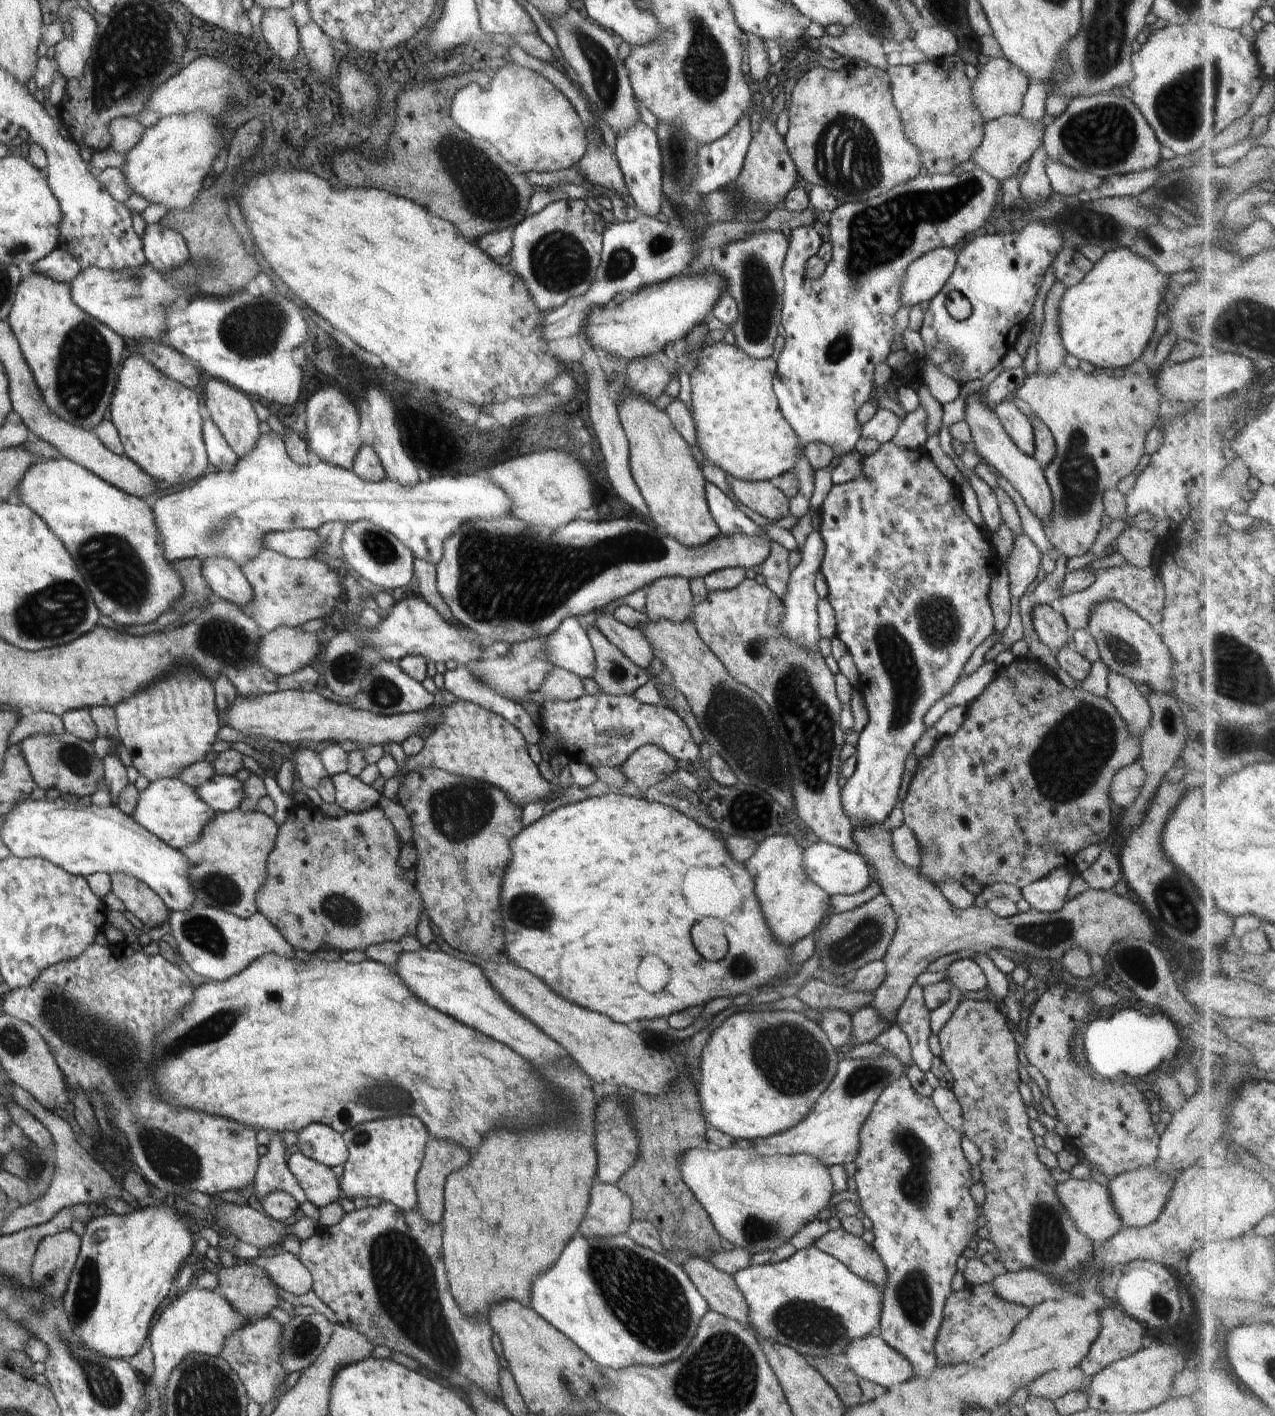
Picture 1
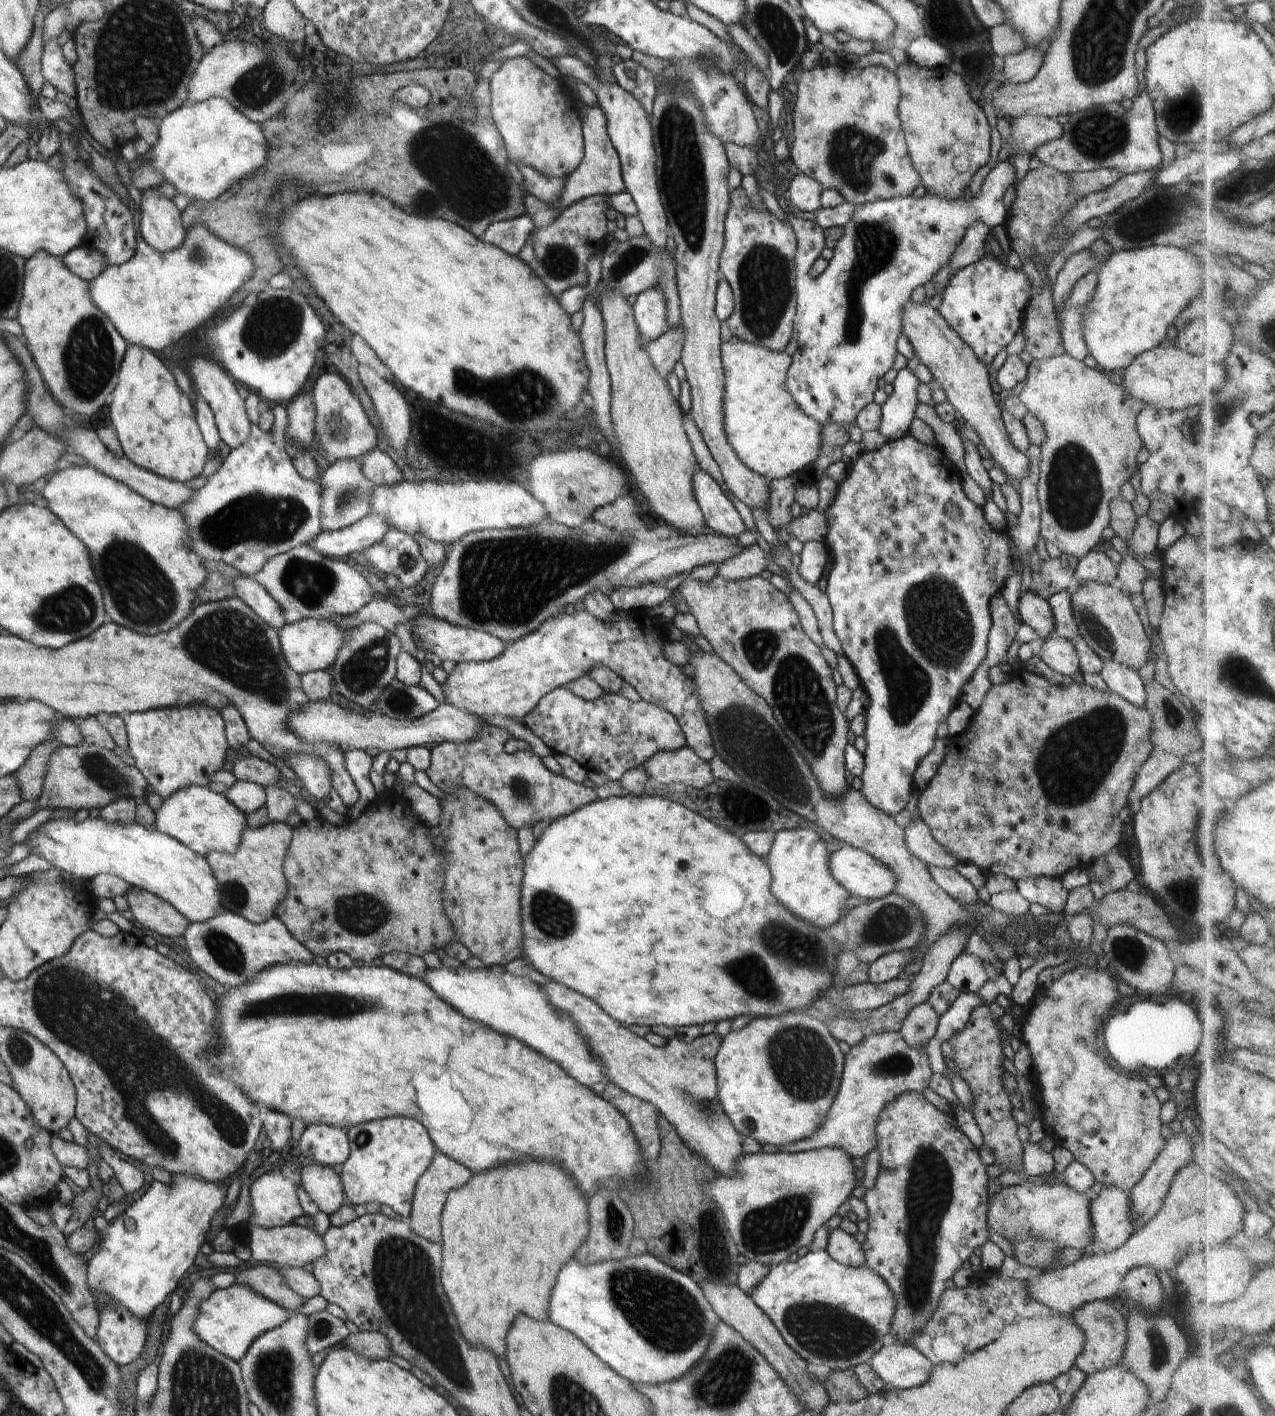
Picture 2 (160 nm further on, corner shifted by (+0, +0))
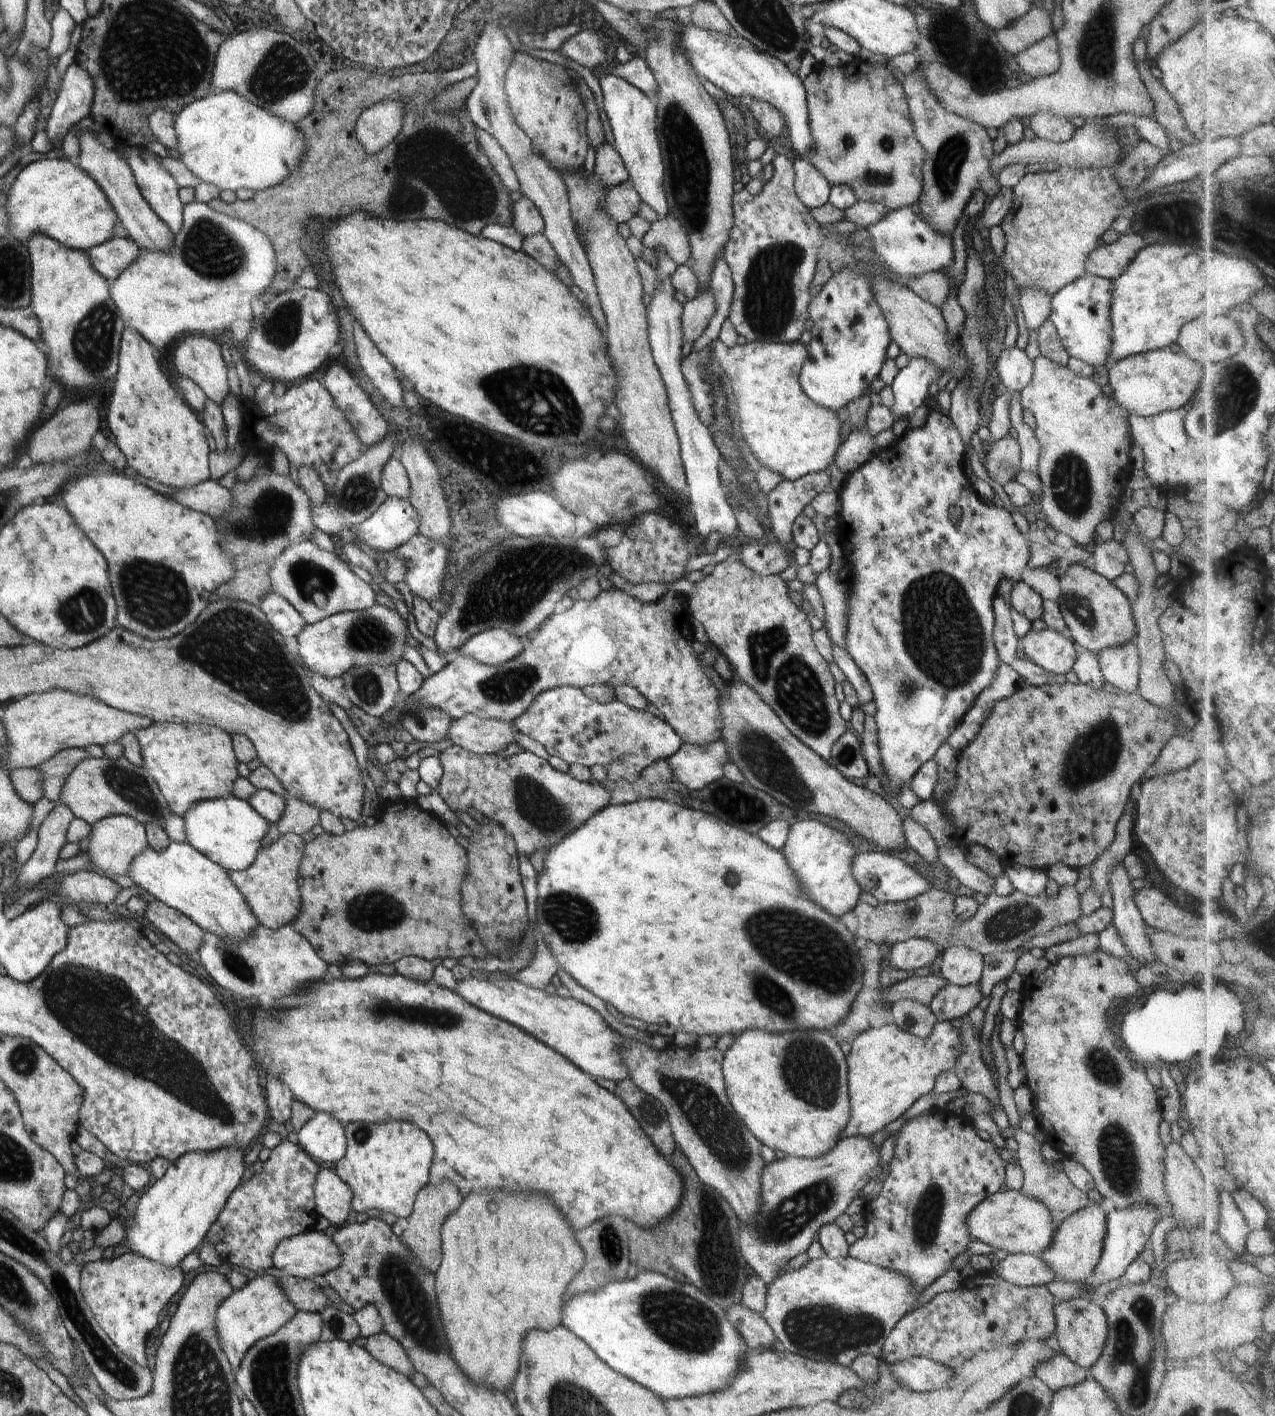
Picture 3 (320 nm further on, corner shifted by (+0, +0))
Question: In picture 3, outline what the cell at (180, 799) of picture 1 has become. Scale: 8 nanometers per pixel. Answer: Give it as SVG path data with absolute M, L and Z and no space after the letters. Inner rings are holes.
M234 796L197 802L193 807L189 808L189 811L182 818L186 824L188 844L227 871L243 871L254 862L261 846L265 844L263 838L270 826L270 823L263 816L260 816L249 802Z

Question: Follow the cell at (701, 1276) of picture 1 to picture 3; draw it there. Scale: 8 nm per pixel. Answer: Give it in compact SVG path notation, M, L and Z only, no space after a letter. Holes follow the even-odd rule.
M742 1304L730 1307L725 1313L731 1325L739 1332L739 1336L744 1339L748 1350L774 1349L775 1334L760 1313L751 1311Z

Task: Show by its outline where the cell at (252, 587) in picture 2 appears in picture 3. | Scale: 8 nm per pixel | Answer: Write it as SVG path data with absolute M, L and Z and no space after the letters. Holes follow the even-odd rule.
M274 592L262 596L258 607L267 616L268 622L284 638L298 636L307 625L307 622L294 606Z

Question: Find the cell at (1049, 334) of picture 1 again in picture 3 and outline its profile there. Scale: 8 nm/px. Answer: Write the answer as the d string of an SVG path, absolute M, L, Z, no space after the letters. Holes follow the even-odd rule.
M1126 232L1116 242L1099 246L1090 253L1085 264L1087 274L1114 280L1121 276L1137 252L1146 245L1148 244L1141 234Z

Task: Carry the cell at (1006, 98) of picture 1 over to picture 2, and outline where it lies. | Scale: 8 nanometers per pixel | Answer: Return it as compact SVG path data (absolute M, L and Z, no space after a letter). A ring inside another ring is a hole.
M1026 47L1019 53L1004 57L1004 72L1006 80L1002 85L1013 85L1031 81L1043 65L1040 47Z

